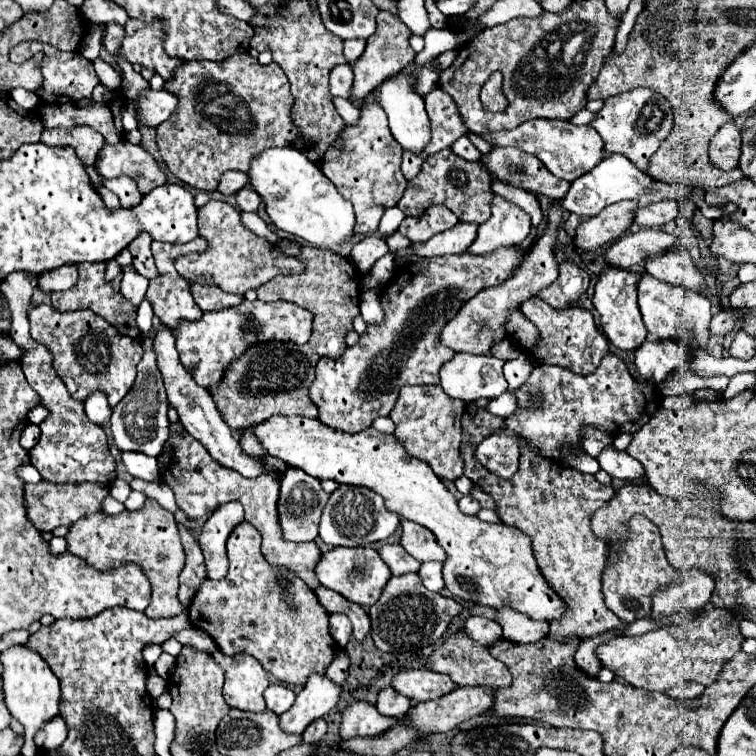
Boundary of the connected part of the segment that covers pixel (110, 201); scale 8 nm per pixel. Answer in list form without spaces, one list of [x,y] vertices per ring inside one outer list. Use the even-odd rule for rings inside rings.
[[[99,188],[97,192],[99,192],[99,196],[103,198],[103,202],[105,202],[105,206],[107,206],[107,208],[111,208],[111,210],[121,208],[117,194],[113,194],[113,192],[111,192],[111,190],[107,190],[107,188]]]

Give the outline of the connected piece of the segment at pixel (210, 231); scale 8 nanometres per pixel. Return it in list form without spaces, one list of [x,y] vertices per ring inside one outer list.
[[[209,200],[197,210],[199,216],[199,236],[207,240],[207,250],[201,254],[185,254],[175,260],[175,270],[187,282],[215,284],[231,294],[245,294],[247,290],[257,290],[275,276],[285,274],[303,274],[305,264],[299,258],[289,258],[275,250],[273,244],[255,236],[249,228],[243,226],[239,212],[221,200]]]

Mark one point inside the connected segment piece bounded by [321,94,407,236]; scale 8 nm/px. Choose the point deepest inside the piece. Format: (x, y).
(367, 172)

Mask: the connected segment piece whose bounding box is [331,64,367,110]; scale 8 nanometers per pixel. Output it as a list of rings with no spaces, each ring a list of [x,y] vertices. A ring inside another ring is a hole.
[[[335,66],[335,70],[331,70],[331,94],[349,100],[353,106],[357,106],[359,110],[367,104],[365,98],[353,98],[351,96],[351,86],[353,86],[353,70],[351,66]]]

